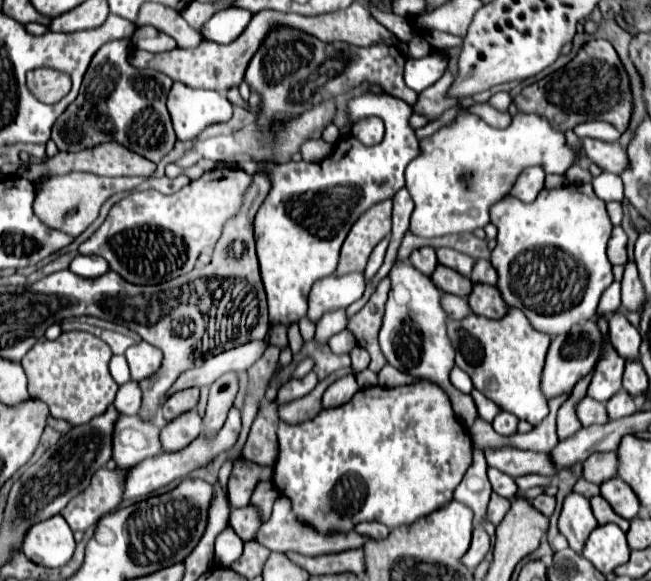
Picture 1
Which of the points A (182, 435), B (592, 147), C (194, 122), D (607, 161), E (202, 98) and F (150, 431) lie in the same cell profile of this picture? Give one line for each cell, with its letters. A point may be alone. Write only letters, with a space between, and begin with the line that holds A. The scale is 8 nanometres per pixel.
A
B D
C E
F

